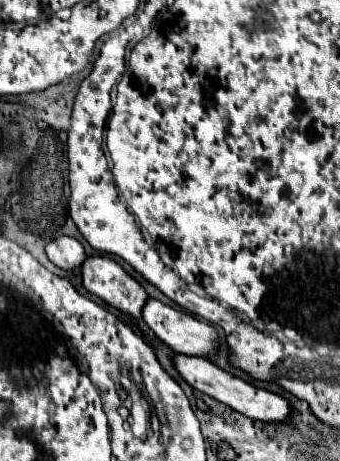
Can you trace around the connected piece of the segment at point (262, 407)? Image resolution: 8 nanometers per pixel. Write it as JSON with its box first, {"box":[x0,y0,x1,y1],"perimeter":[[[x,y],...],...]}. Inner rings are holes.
{"box":[174,354,292,422],"perimeter":[[[176,354],[174,356],[174,364],[178,368],[178,372],[182,374],[182,378],[194,386],[196,390],[216,398],[218,402],[230,406],[232,410],[252,418],[252,420],[260,420],[260,422],[288,422],[290,414],[292,414],[292,406],[286,398],[282,398],[280,394],[274,394],[274,392],[268,392],[264,388],[256,388],[248,382],[244,382],[242,378],[236,378],[228,372],[224,372],[222,368],[214,366],[210,360],[204,360],[204,358],[192,358],[192,356],[184,356],[184,354]]]}

